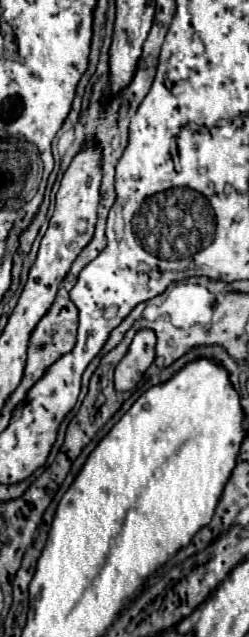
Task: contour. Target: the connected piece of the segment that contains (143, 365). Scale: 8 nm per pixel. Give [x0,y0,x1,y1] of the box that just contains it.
[115,328,155,392]

